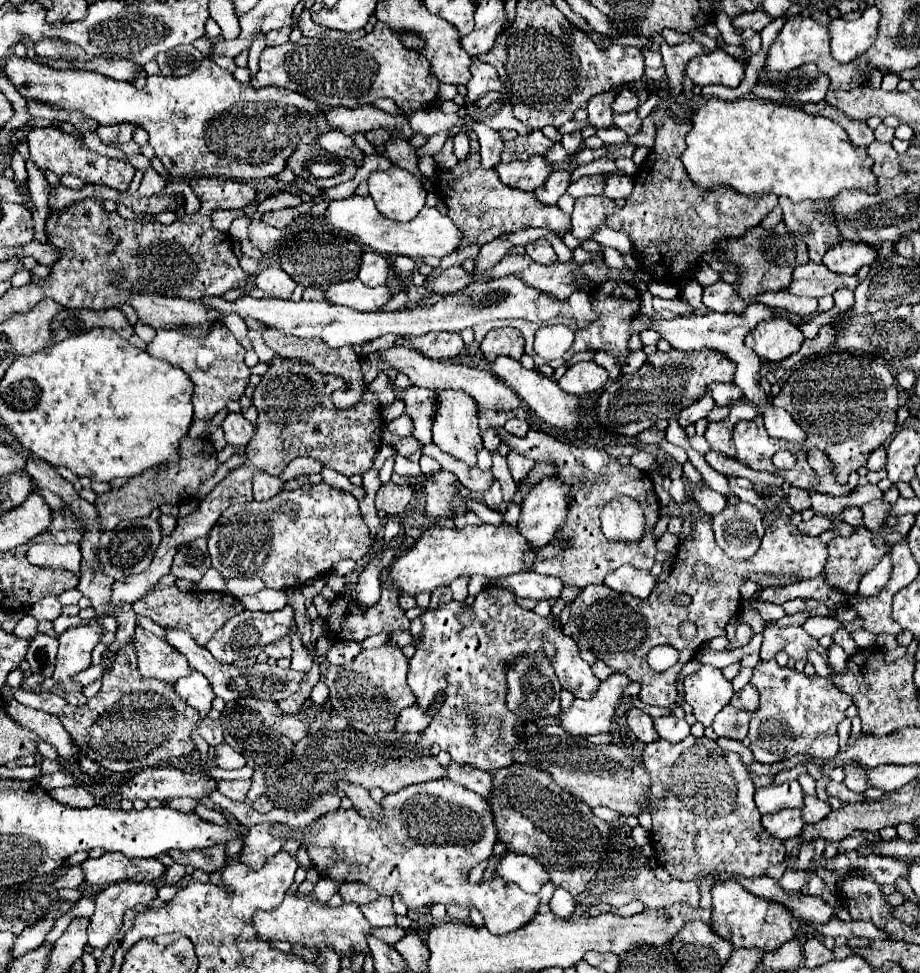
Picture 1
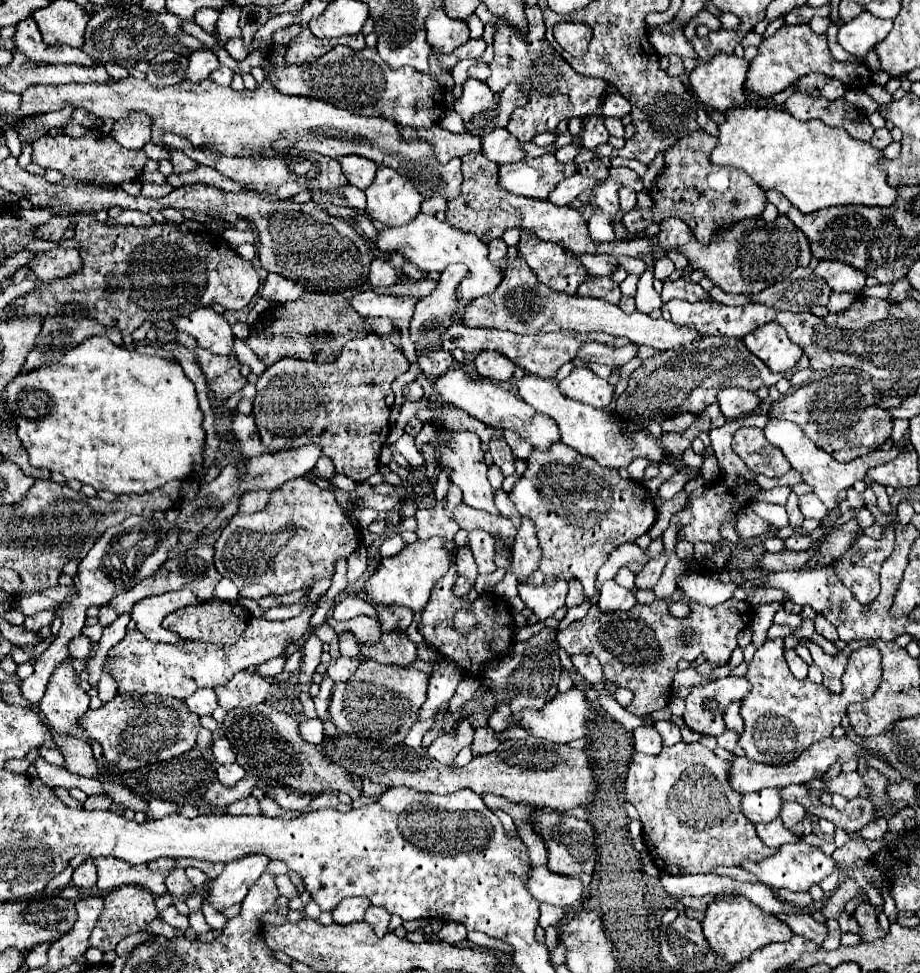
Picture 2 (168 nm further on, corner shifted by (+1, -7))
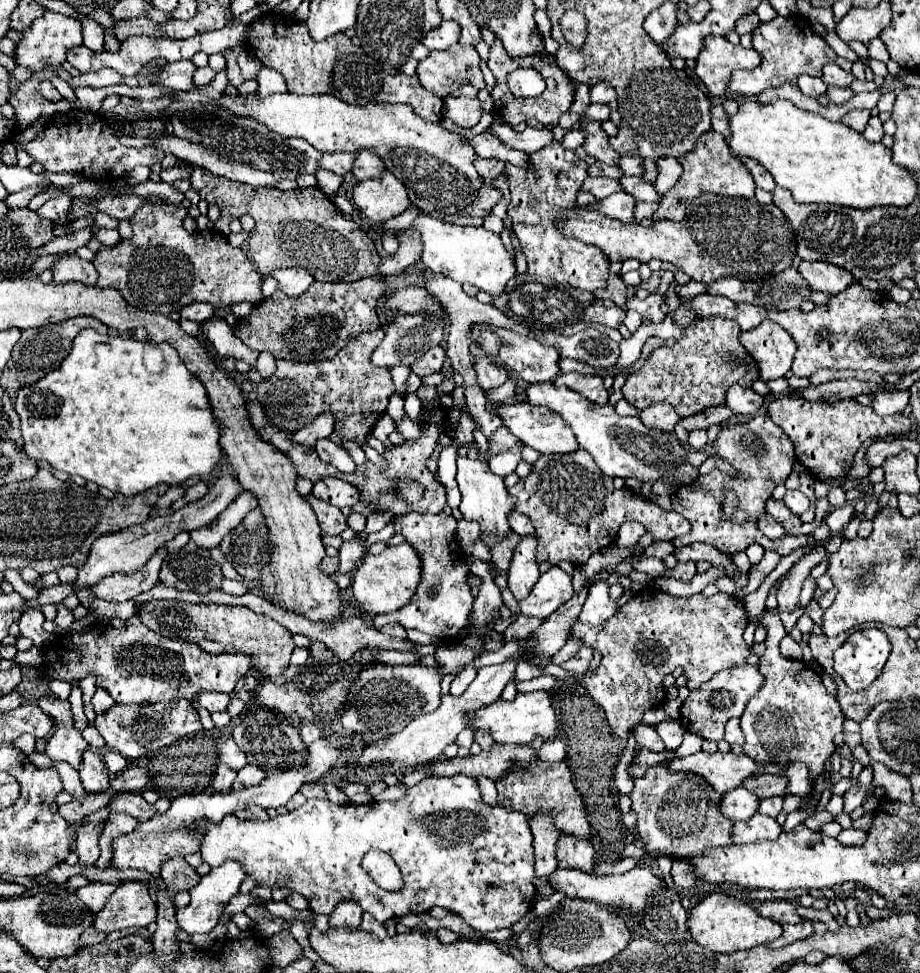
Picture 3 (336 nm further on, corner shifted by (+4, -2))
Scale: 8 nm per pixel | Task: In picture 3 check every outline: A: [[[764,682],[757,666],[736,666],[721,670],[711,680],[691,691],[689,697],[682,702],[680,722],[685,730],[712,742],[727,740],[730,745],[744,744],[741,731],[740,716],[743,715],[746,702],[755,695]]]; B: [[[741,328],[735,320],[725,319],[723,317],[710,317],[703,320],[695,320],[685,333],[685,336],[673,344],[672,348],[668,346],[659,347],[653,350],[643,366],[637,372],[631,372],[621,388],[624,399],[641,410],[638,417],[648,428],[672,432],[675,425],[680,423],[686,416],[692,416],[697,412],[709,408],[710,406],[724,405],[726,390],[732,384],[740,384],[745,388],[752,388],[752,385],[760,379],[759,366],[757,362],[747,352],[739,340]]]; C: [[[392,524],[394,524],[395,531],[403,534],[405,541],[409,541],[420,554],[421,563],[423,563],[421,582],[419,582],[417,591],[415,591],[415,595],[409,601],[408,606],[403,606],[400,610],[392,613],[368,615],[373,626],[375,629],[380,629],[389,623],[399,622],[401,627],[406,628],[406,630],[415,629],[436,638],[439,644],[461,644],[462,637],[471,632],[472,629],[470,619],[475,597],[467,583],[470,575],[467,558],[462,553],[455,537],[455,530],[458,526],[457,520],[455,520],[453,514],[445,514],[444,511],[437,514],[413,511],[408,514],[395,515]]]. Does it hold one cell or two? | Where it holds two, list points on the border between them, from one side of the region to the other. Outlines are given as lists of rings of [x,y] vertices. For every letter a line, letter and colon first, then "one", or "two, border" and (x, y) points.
A: two, border (739, 718), (731, 717), (726, 722), (724, 725), (724, 738)
B: two, border (641, 411), (650, 404), (667, 402), (680, 419)
C: one

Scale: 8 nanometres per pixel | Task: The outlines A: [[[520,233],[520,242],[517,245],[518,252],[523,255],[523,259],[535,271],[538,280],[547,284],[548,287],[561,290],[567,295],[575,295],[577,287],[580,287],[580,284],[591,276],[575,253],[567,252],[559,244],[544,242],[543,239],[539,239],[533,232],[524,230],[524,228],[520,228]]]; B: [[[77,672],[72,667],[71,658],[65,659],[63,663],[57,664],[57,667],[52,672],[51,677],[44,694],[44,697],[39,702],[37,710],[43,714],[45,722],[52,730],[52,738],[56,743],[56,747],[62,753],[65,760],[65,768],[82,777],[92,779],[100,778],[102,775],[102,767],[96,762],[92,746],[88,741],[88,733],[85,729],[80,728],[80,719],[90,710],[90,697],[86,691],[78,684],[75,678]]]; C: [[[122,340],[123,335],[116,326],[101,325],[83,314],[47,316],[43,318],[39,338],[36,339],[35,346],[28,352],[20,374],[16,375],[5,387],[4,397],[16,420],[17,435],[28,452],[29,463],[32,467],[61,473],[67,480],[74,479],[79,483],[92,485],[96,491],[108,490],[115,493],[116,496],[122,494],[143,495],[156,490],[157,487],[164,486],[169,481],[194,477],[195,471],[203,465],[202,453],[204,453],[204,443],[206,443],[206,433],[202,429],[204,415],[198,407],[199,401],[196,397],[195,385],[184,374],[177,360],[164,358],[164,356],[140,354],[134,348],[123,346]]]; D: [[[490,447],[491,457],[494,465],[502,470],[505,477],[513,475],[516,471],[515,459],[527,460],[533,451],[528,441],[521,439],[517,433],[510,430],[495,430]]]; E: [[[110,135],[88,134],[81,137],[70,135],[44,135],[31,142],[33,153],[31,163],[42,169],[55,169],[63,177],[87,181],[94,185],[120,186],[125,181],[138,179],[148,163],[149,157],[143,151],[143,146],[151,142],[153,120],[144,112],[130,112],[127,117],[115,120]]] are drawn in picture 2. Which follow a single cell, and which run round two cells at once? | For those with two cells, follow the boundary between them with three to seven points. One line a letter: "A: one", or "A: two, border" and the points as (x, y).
A: one
B: two, border (52, 732), (55, 731), (61, 735), (68, 734), (87, 741)
C: two, border (122, 346), (102, 334), (94, 335), (84, 338), (50, 365), (21, 372)
D: two, border (503, 430), (504, 441), (515, 458)
E: two, border (111, 134), (117, 142), (127, 148), (142, 148)

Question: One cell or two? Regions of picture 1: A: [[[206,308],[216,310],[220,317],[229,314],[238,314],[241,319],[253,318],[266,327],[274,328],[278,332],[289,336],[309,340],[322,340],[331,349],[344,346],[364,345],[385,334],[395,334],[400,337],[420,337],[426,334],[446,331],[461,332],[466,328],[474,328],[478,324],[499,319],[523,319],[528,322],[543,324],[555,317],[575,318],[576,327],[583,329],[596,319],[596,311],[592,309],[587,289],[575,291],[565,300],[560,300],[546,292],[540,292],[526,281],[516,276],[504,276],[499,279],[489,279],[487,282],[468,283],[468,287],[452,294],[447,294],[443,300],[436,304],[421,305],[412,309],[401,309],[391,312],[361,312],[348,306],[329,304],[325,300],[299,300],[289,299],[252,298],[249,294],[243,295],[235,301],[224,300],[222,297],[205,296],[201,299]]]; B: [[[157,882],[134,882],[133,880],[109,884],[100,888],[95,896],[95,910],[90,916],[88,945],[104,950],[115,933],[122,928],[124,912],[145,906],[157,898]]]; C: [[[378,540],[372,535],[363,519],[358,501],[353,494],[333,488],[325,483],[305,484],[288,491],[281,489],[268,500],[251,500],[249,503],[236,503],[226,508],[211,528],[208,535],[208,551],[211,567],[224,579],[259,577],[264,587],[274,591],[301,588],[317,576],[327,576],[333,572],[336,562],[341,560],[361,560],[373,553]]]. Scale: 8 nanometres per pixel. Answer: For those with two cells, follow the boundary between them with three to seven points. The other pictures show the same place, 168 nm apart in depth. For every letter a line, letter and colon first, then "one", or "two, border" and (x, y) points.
A: one
B: one
C: one

